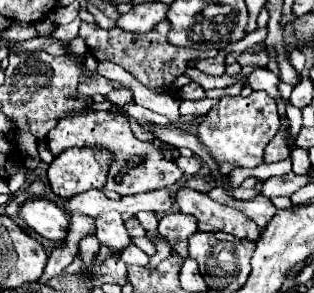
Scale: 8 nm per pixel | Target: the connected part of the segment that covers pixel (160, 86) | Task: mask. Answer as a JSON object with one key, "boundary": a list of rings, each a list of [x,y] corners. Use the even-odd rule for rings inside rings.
{"boundary":[[[165,20],[161,24],[157,24],[151,32],[145,32],[145,34],[131,34],[121,28],[103,30],[95,22],[93,24],[81,22],[81,28],[79,28],[79,34],[85,38],[91,54],[97,60],[107,60],[107,62],[115,62],[115,64],[123,66],[127,72],[131,72],[143,86],[147,86],[155,94],[163,94],[167,88],[171,88],[173,82],[185,74],[187,60],[191,56],[195,56],[193,48],[189,48],[189,50],[171,48],[171,44],[165,40],[167,32],[169,32],[169,24],[165,24]]]}

